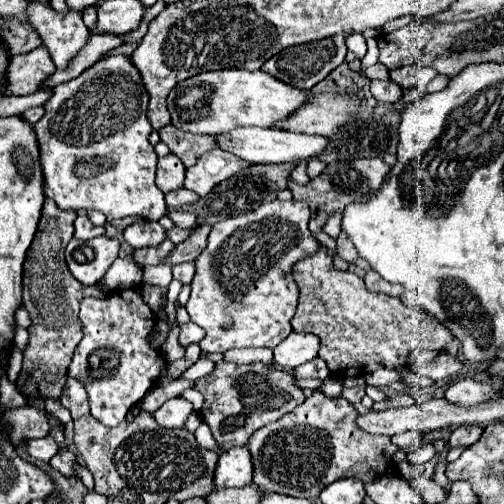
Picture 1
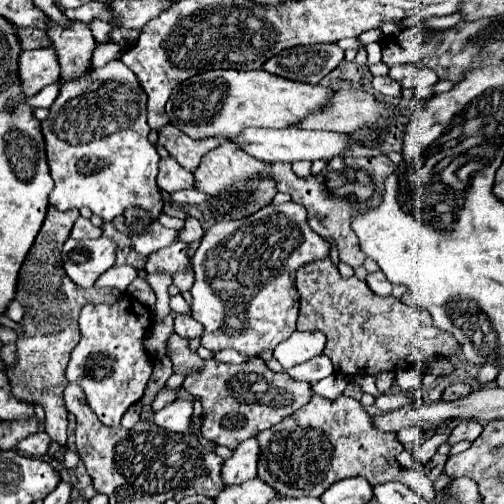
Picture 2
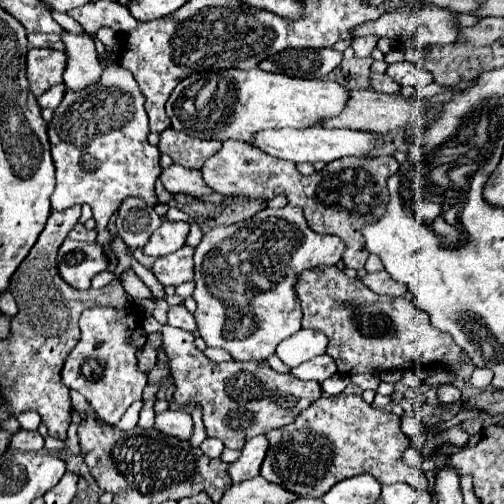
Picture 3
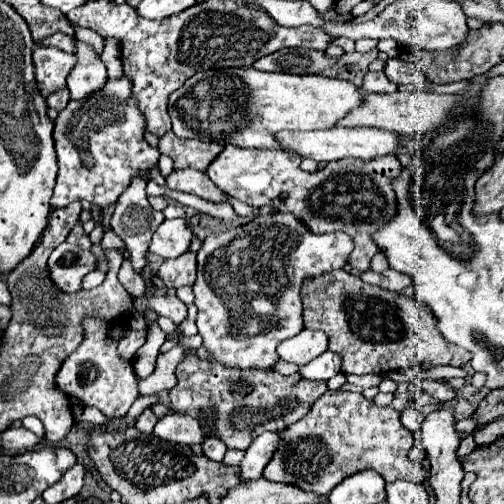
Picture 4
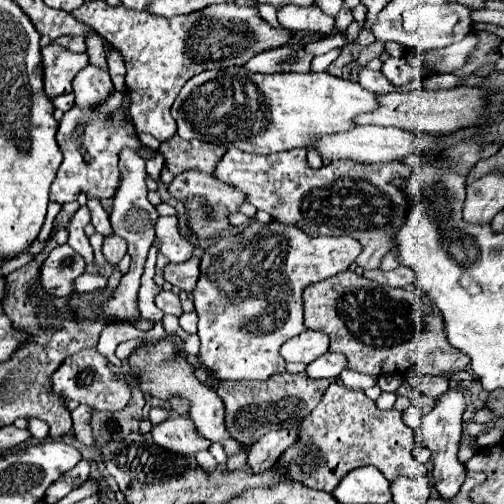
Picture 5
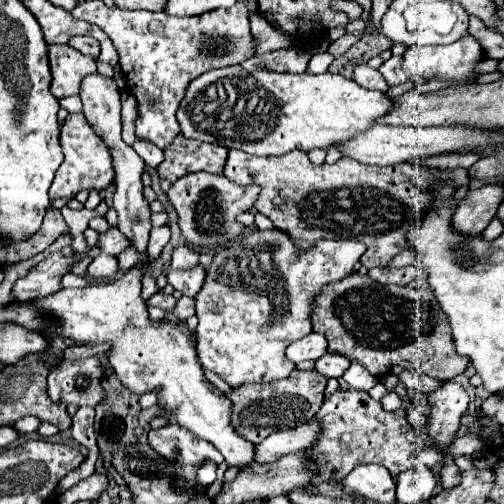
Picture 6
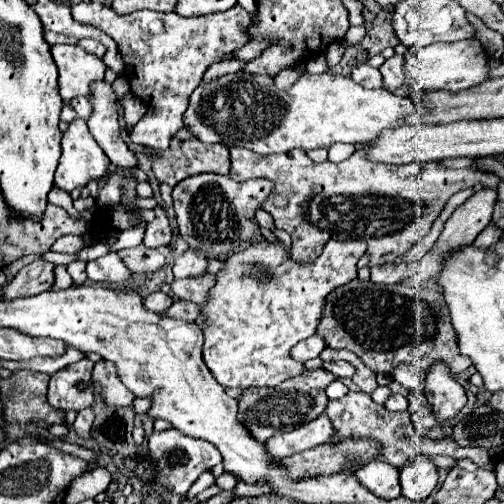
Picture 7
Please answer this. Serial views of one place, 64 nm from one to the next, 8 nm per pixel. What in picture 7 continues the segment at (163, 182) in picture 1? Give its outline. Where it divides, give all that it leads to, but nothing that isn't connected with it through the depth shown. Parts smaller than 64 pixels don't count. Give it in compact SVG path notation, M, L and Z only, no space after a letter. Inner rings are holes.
M200 174L200 176L182 180L180 184L176 184L176 188L172 192L182 240L188 242L188 246L192 250L204 252L210 258L222 258L222 256L234 254L242 246L248 246L250 240L260 236L260 226L254 222L254 216L258 210L262 210L262 206L266 204L266 200L272 192L274 192L274 184L268 178L252 178L246 182L236 182L236 180L232 180L228 176L220 176L220 174Z

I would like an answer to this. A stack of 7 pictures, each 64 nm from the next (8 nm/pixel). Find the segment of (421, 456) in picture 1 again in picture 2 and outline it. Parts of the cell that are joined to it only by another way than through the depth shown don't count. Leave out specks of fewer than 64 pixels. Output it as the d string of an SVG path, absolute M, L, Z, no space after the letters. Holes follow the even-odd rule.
M436 433L423 444L416 446L412 449L412 454L417 463L425 465L431 460L433 455L437 452L441 444L446 443L449 433Z

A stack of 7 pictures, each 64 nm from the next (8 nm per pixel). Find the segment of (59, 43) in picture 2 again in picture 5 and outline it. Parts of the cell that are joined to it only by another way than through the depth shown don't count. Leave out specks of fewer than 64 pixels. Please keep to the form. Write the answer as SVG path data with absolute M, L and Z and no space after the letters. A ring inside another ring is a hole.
M88 66L74 80L74 96L80 108L94 108L102 102L108 102L114 92L114 84L108 72Z

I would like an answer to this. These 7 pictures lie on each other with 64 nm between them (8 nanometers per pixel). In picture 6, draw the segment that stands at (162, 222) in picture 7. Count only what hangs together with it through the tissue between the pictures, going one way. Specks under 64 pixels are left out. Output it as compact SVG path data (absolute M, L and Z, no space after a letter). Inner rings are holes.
M153 227L150 232L150 238L147 246L149 254L149 262L152 263L161 254L164 247L171 238L171 230L169 227Z

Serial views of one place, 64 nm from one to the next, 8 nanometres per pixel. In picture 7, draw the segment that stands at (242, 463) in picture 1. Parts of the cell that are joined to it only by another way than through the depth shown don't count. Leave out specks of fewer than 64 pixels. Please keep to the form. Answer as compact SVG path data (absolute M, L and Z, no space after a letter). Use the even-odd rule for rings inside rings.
M322 414L316 420L302 424L300 428L292 432L272 436L266 442L266 448L274 458L286 458L286 456L310 450L320 444L328 444L330 440L334 440L334 436L336 436L336 428L332 426L330 418Z

